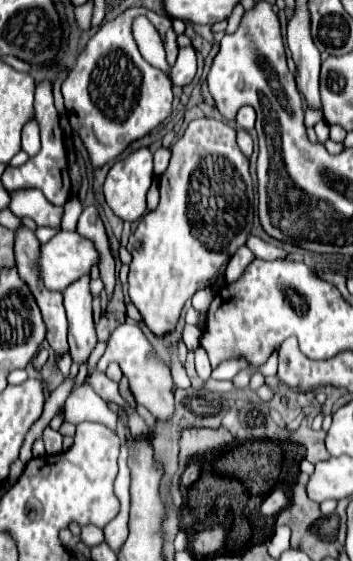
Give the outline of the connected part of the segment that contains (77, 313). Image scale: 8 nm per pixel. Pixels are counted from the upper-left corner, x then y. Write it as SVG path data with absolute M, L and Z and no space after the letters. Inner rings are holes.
M89 275L79 277L73 285L69 285L63 291L63 305L69 319L69 347L71 347L71 357L77 363L87 361L89 353L97 343L89 279L91 279Z

